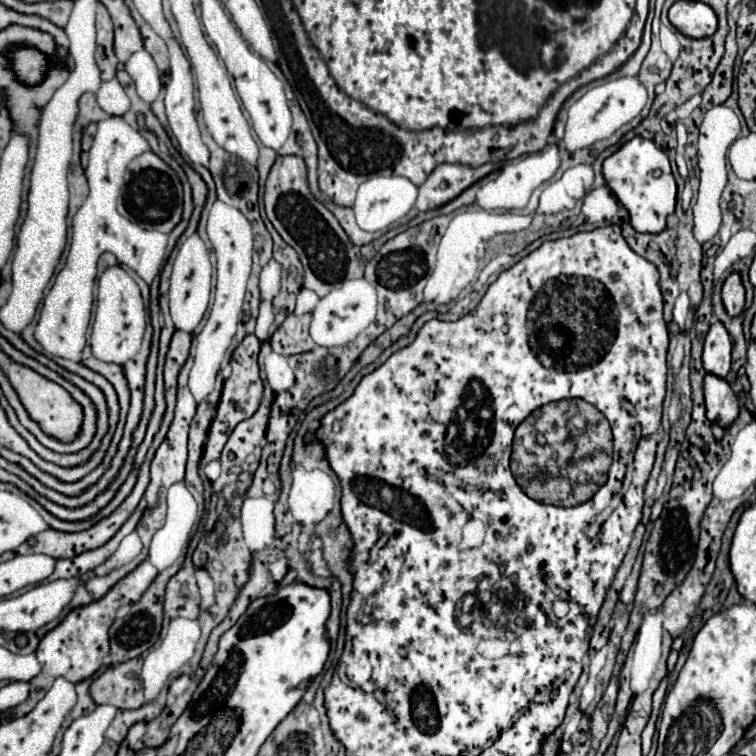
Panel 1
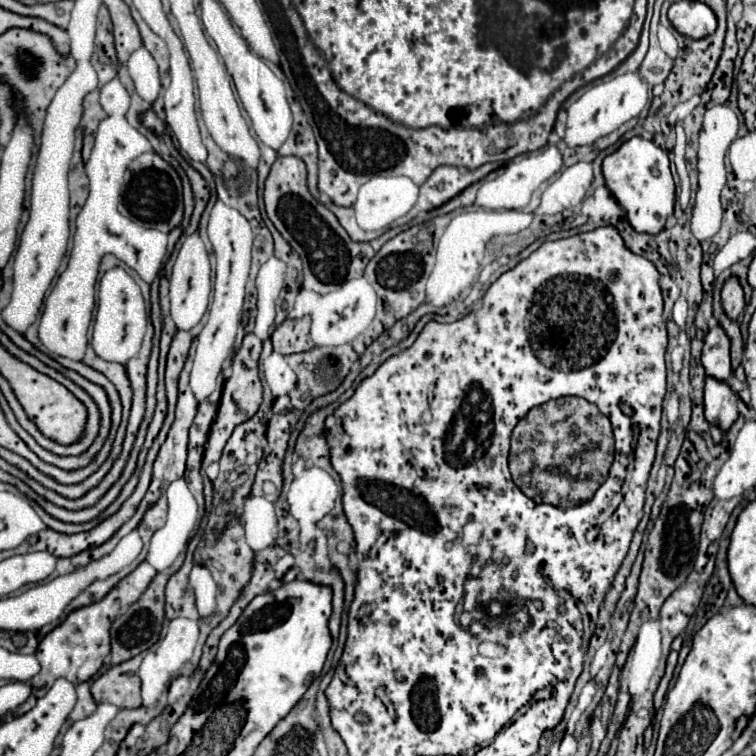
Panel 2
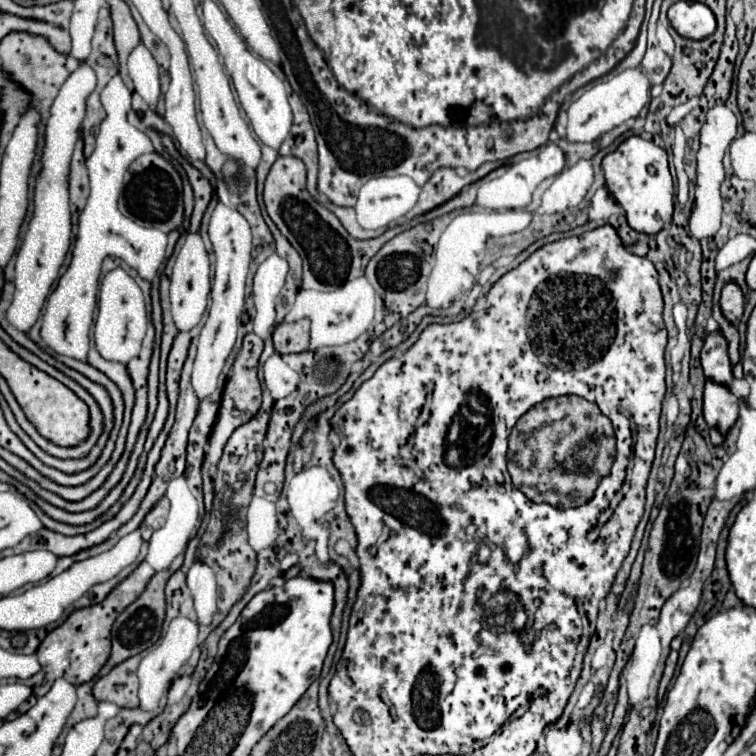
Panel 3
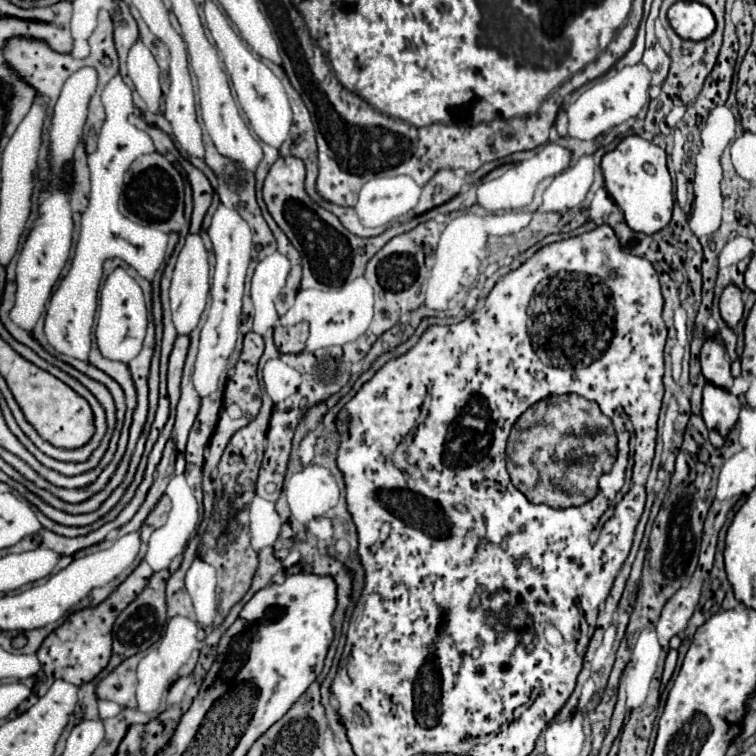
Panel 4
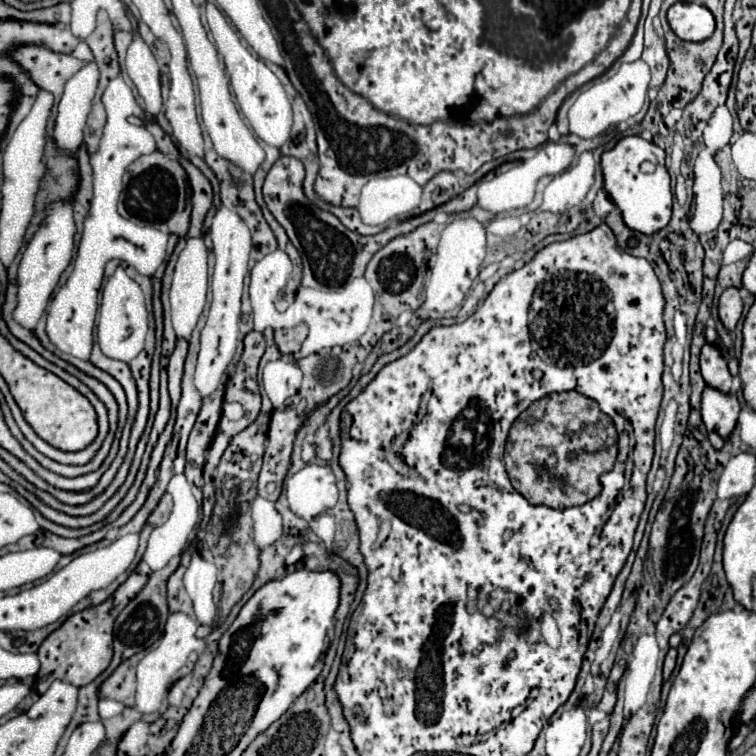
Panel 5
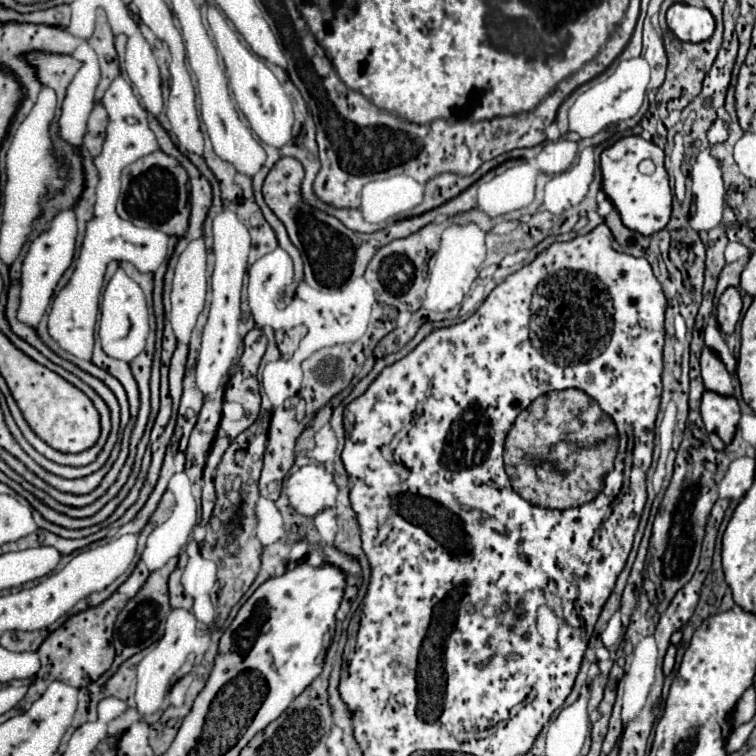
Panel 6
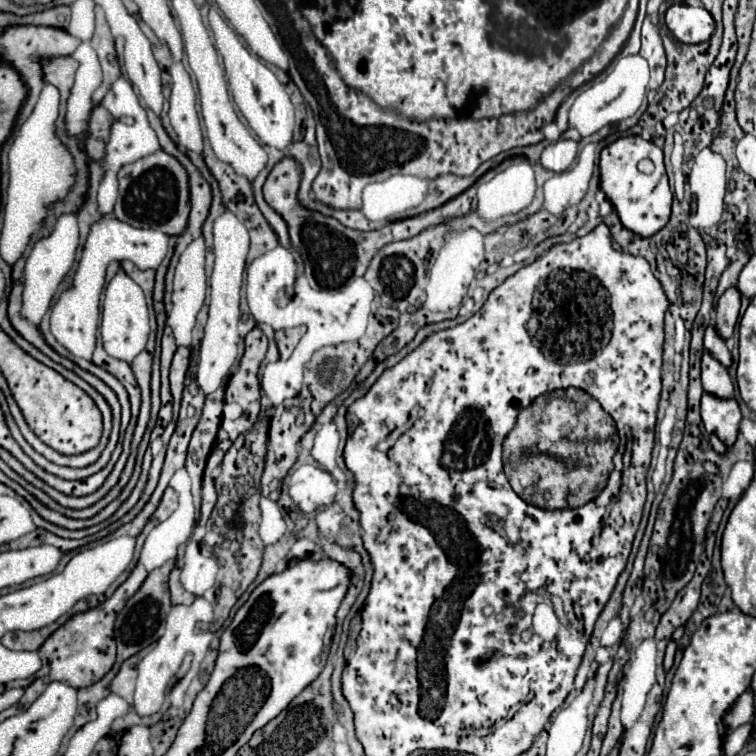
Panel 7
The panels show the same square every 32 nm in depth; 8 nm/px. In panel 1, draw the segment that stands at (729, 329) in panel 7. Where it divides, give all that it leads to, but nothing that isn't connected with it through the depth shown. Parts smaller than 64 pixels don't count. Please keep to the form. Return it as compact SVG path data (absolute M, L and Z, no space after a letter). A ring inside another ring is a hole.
M732 272L722 286L722 302L726 312L730 316L738 316L744 310L744 298L746 298L746 290L742 284L742 276L740 272Z

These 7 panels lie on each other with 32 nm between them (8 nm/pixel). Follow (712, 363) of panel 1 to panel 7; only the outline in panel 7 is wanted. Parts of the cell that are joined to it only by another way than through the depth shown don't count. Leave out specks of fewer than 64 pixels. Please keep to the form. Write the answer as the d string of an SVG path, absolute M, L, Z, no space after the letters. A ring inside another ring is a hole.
M704 350L702 354L702 386L706 392L720 398L732 398L734 392L728 370L708 350Z

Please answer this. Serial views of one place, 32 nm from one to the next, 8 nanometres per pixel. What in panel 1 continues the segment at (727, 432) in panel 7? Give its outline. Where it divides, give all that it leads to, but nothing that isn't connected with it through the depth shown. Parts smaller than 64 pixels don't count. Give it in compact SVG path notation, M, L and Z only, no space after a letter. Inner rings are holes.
M706 374L704 398L706 398L706 416L710 422L716 422L722 428L728 428L736 420L738 398L724 378L716 374Z

